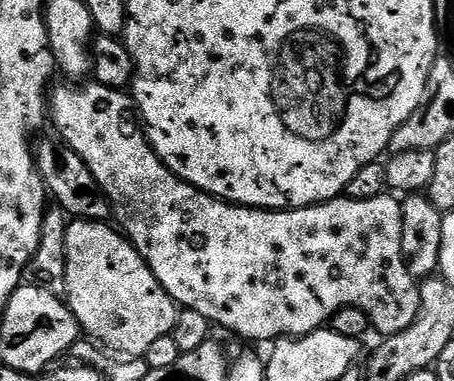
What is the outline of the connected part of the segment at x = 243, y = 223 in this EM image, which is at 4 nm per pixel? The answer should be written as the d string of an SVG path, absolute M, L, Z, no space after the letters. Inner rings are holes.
M96 81L86 82L84 85L86 87L81 87L78 91L72 91L69 87L57 87L52 88L51 94L47 99L47 111L51 116L51 123L57 126L56 134L59 136L61 142L67 144L71 150L76 153L79 158L85 162L87 169L91 169L91 173L95 177L95 181L99 181L99 185L103 189L103 193L107 193L109 198L109 205L111 208L112 218L115 220L116 226L120 228L126 239L132 243L134 249L136 249L142 257L144 257L145 262L149 264L149 268L153 270L153 276L159 281L159 285L163 285L163 289L173 298L173 302L180 305L184 309L195 309L195 313L203 313L203 317L209 319L210 324L216 325L217 323L221 327L226 327L229 331L234 331L237 335L242 335L245 339L269 339L268 341L276 341L279 339L284 339L286 337L300 337L303 335L310 335L312 331L320 331L322 328L328 324L329 319L335 314L339 309L344 307L358 307L363 309L363 313L367 313L369 322L371 324L372 330L374 332L378 331L378 336L388 337L394 335L395 333L403 333L403 329L407 329L415 321L417 314L421 309L421 289L418 280L413 278L413 275L407 269L405 264L405 258L401 252L401 234L403 233L403 217L401 216L401 203L398 200L393 200L392 194L386 193L375 197L374 199L368 199L367 201L359 201L358 199L351 199L348 197L338 197L329 200L327 203L314 203L312 207L295 207L292 209L262 209L260 207L247 207L244 205L238 205L235 203L229 203L226 199L216 199L215 196L207 194L206 191L200 191L195 185L191 185L187 181L183 181L175 173L171 173L166 167L161 164L161 159L158 155L153 152L153 146L150 145L149 140L145 137L145 132L139 126L138 120L134 115L135 104L125 91L116 91L110 87L105 87L101 83Z

